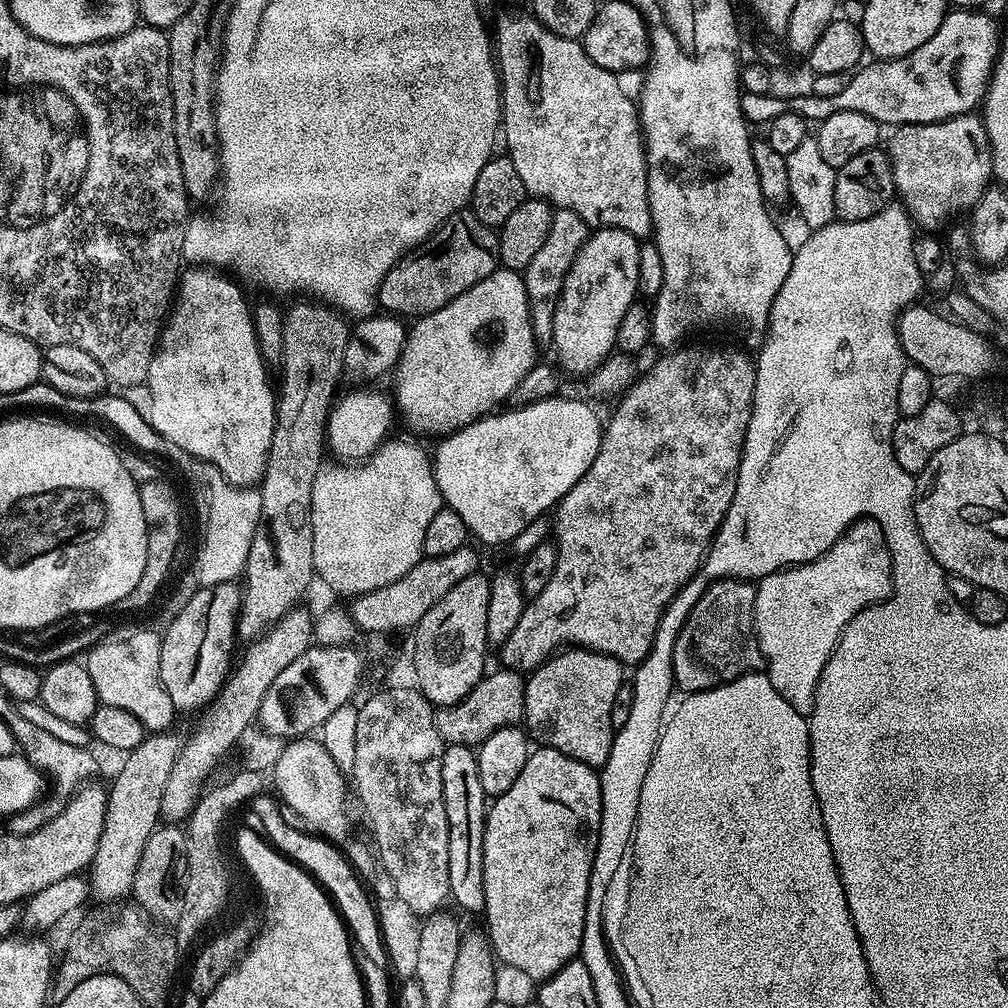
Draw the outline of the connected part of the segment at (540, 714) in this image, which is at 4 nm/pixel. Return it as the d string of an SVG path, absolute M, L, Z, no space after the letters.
M568 646L548 657L543 664L527 673L524 681L523 727L537 745L553 748L583 764L597 770L604 767L610 758L610 746L614 729L610 722L615 694L625 683L626 672L619 660L607 656L605 652L593 652L591 648Z

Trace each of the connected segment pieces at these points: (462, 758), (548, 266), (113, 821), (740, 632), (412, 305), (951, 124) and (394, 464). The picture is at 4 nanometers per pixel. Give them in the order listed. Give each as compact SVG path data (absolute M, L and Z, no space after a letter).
M449 744L442 754L442 794L446 802L446 822L450 830L450 896L460 908L483 913L486 902L482 846L484 845L484 818L486 797L478 778L476 752L467 744Z
M556 208L550 222L550 234L546 234L546 242L542 242L538 254L534 254L534 258L530 258L530 262L522 270L532 314L532 329L537 341L551 341L554 310L564 289L564 279L574 266L574 260L578 258L580 248L588 241L589 235L588 223L578 213L569 208Z
M176 730L154 732L145 735L143 742L123 757L124 765L117 770L112 788L107 791L108 810L104 830L90 865L90 888L104 899L101 901L114 902L133 891L134 874L138 870L142 850L161 819L163 791L181 747L182 736L180 738Z
M725 578L714 580L710 590L705 592L690 610L686 622L680 627L679 634L672 647L672 679L673 685L685 695L692 692L701 692L704 689L714 688L728 680L734 680L743 675L751 660L761 659L760 647L756 641L754 630L754 598L756 584L741 578Z
M471 210L455 212L450 218L446 218L423 244L419 244L411 252L405 252L386 274L386 278L382 278L380 287L376 289L379 307L385 313L401 318L409 318L408 316L419 318L428 316L434 310L442 310L446 302L458 298L458 294L470 290L470 286L482 282L482 278L496 271L500 264L499 241L499 235L493 229L486 227Z
M979 115L955 116L933 124L902 124L895 129L892 141L886 144L889 160L892 161L892 173L896 183L896 192L904 198L915 223L921 229L936 230L947 218L952 208L975 204L977 198L993 183L992 171L993 144L989 136L988 125Z
M394 440L385 441L370 455L369 459L361 464L348 464L345 466L336 466L340 468L325 467L317 474L311 496L311 526L312 526L312 560L317 579L320 579L334 592L338 594L350 594L357 596L362 593L370 593L382 586L390 585L402 578L416 565L420 559L423 559L422 543L426 536L426 529L430 526L430 521L434 514L444 506L437 488L436 479L433 478L432 461L429 453L425 453L420 447L408 442L394 442Z

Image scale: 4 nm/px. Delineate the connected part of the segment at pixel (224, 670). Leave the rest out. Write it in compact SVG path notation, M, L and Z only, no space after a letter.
M235 583L219 584L213 588L197 587L195 589L196 593L185 602L184 609L173 618L172 625L170 625L165 632L162 632L162 639L158 644L158 674L162 678L164 692L170 694L170 702L172 703L173 709L180 710L180 708L194 708L203 703L204 706L220 690L222 683L225 681L226 675L230 670L228 658L232 654L232 640L235 641L237 639L237 616L240 610L241 589L236 587L237 585Z

